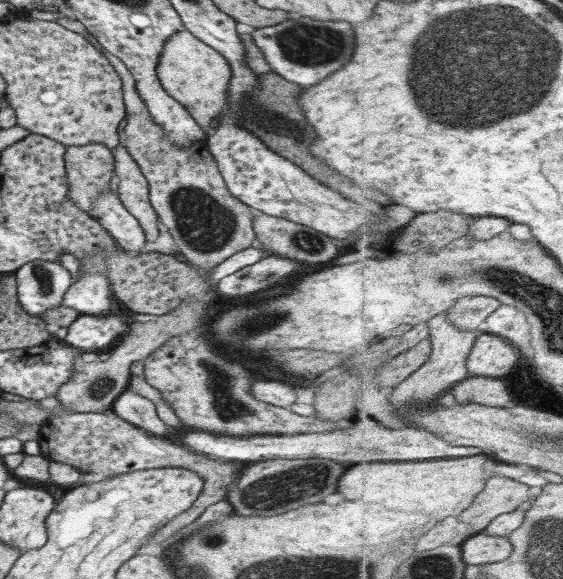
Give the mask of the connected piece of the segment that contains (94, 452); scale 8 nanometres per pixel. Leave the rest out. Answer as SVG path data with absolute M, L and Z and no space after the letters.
M106 409L104 413L72 411L69 414L50 417L44 425L41 425L37 441L41 447L41 455L47 460L75 467L84 474L102 473L111 478L131 471L181 467L194 470L198 476L202 476L205 484L196 502L190 506L188 511L184 511L167 523L164 529L158 531L158 535L149 542L154 545L160 545L179 529L194 523L209 505L225 500L230 483L236 482L241 476L241 471L250 464L240 460L212 459L206 454L194 452L180 441L153 436L142 431L140 427L134 427L132 423L124 421L112 409Z

